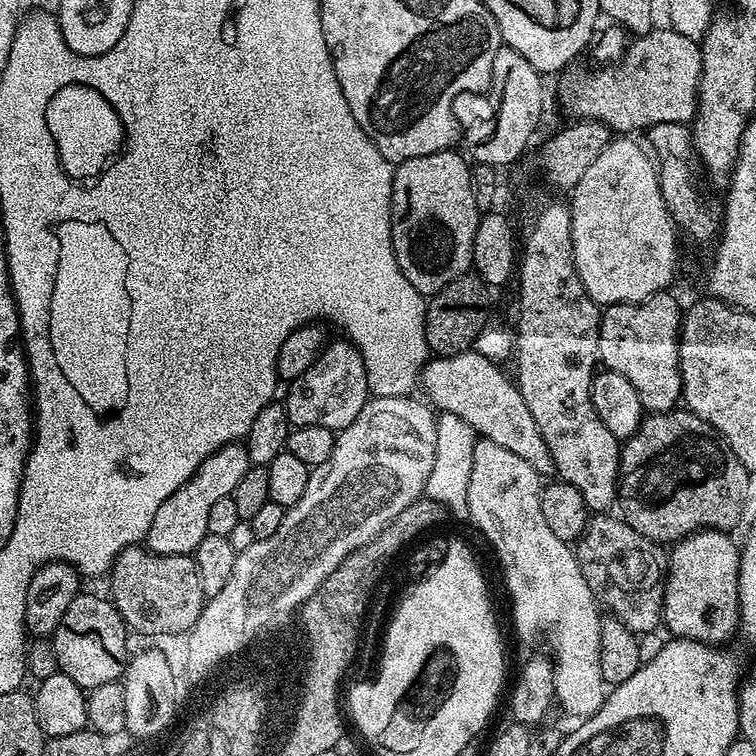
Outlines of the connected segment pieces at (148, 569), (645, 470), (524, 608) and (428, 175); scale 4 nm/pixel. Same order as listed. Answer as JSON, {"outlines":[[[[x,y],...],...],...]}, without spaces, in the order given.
{"outlines":[[[[144,546],[124,548],[122,554],[118,554],[118,558],[112,563],[110,579],[110,599],[118,614],[133,633],[141,632],[144,636],[176,636],[179,632],[191,632],[206,603],[202,582],[198,582],[198,566],[192,556],[159,556],[149,552]]],[[[690,410],[645,415],[640,428],[623,441],[618,481],[619,515],[638,534],[661,546],[706,528],[732,530],[748,500],[750,474],[724,437]]],[[[480,438],[475,441],[467,519],[473,520],[477,530],[492,543],[492,548],[504,567],[504,584],[508,587],[509,598],[512,599],[512,624],[516,627],[517,634],[528,644],[541,644],[542,647],[549,648],[544,650],[554,657],[555,703],[558,708],[576,716],[575,718],[587,718],[598,711],[606,695],[602,666],[599,662],[602,612],[590,586],[586,586],[586,578],[582,578],[575,551],[546,526],[546,519],[542,516],[541,489],[541,475],[525,459],[511,450],[506,450],[506,446],[500,446],[490,440]]],[[[449,150],[410,158],[395,165],[392,174],[392,249],[410,286],[426,298],[472,268],[474,234],[482,213],[472,189],[472,169],[461,156]]]]}

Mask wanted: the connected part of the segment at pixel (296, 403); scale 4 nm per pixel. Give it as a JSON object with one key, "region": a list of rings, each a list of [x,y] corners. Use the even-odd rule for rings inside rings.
{"region":[[[339,339],[333,344],[332,341],[325,343],[319,358],[297,380],[287,385],[288,397],[283,397],[282,403],[288,411],[288,423],[292,428],[345,428],[354,422],[354,418],[358,418],[362,406],[370,399],[362,354],[347,339]]]}

